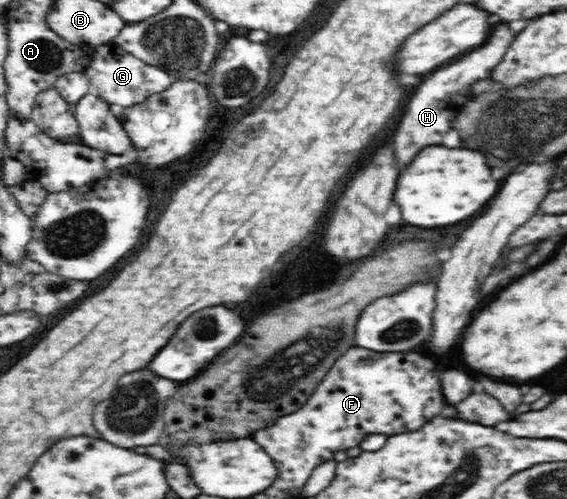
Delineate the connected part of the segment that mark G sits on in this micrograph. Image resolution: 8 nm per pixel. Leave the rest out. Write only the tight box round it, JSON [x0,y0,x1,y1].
[84,46,175,108]

